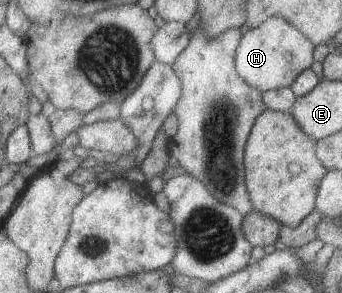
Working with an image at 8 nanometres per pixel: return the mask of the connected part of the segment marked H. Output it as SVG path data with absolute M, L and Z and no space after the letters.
M271 17L242 34L236 48L236 69L241 78L253 88L265 91L290 87L305 69L313 64L315 45L286 18Z

